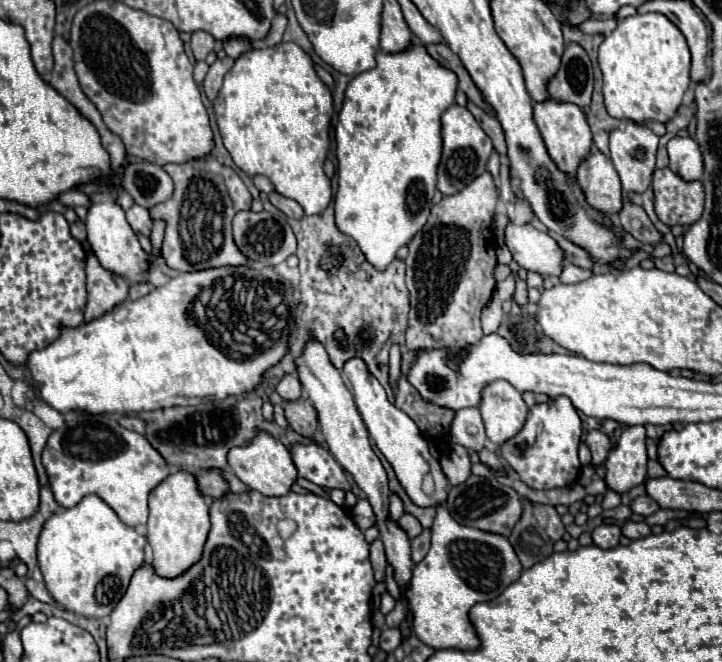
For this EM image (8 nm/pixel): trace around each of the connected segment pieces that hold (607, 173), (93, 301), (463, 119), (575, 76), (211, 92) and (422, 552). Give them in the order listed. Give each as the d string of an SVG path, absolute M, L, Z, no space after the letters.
M600 150L592 152L580 162L576 180L582 186L590 206L604 214L620 212L622 208L622 184L610 158Z
M88 254L86 276L88 276L88 304L84 312L86 322L90 322L90 318L100 318L102 314L106 314L106 310L112 310L114 306L118 306L118 302L124 302L128 298L128 280L114 272L106 272L106 268L100 266L94 254Z
M458 104L450 106L442 116L442 138L444 138L444 152L438 166L438 190L450 196L466 188L476 176L486 172L486 162L492 152L492 142L480 128L476 118L464 106Z
M576 42L566 44L560 68L548 80L548 94L552 98L562 98L562 102L574 102L580 108L586 108L590 104L592 84L592 64L586 50Z
M218 58L210 66L210 70L208 70L206 78L204 78L204 92L206 92L208 100L214 100L218 96L218 90L222 86L222 78L230 68L232 68L232 60L230 58Z
M424 528L422 534L412 538L412 562L418 564L426 556L428 548L430 548L430 530Z

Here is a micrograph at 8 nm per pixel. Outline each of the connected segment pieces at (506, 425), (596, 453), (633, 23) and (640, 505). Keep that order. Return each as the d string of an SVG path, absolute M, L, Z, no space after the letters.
M492 382L486 386L480 414L486 426L486 436L492 444L500 446L522 430L528 406L522 400L522 394L508 382Z
M590 430L590 432L586 434L586 444L588 444L590 452L592 452L592 466L594 466L594 468L600 466L600 464L606 460L606 454L608 454L610 448L612 448L610 438L608 438L606 434L602 434L600 430Z
M660 12L620 20L600 44L598 66L604 74L604 104L614 118L668 122L690 88L690 48L684 34Z
M638 496L638 498L630 504L630 508L632 508L632 512L636 512L636 514L650 516L650 514L654 514L660 506L658 506L650 496Z

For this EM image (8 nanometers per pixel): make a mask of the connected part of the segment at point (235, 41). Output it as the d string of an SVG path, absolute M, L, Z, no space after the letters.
M230 38L224 42L224 50L230 58L238 58L240 54L244 54L250 48L252 48L250 40L246 40L246 38Z

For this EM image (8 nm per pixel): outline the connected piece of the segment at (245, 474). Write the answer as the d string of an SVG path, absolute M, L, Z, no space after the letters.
M260 430L246 446L234 446L228 450L228 464L232 472L248 486L266 496L282 496L290 492L290 486L296 482L298 472L294 470L294 462L290 462L290 452L286 446L276 440L272 434Z

